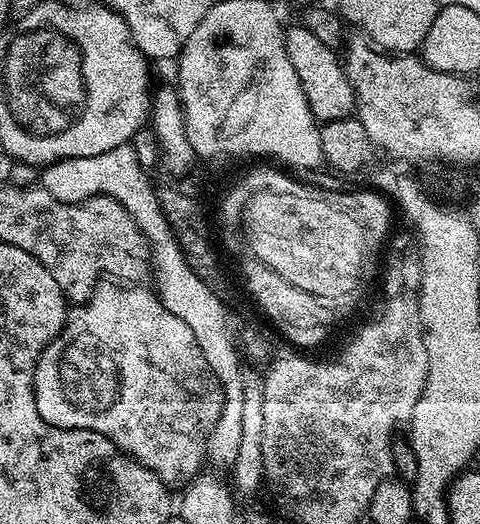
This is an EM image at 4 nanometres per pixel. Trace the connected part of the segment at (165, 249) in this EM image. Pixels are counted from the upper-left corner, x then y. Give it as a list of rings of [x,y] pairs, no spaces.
[[[130,143],[95,154],[94,157],[59,159],[47,164],[40,173],[40,185],[52,197],[63,203],[83,203],[92,196],[108,196],[118,200],[137,219],[140,231],[152,244],[163,263],[185,263],[184,253],[174,231],[167,221],[163,206],[154,193],[149,174],[138,161],[138,155]]]

